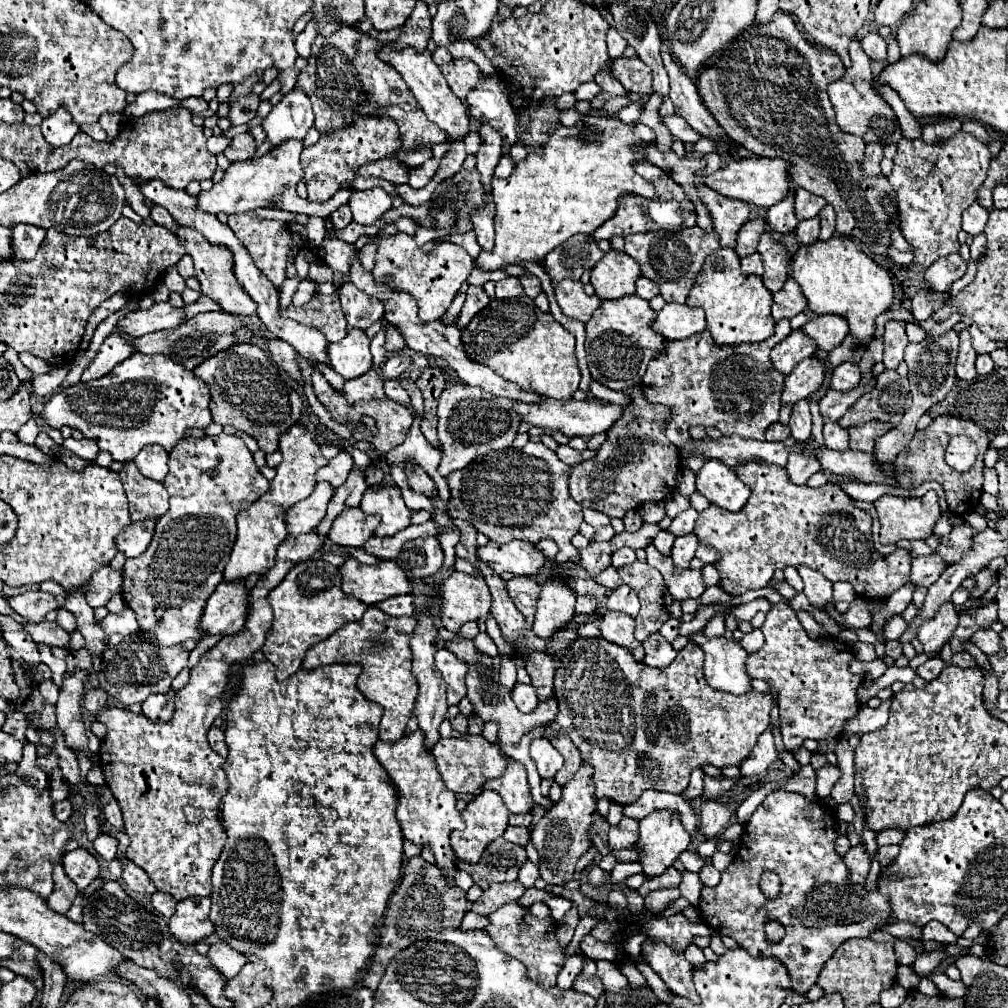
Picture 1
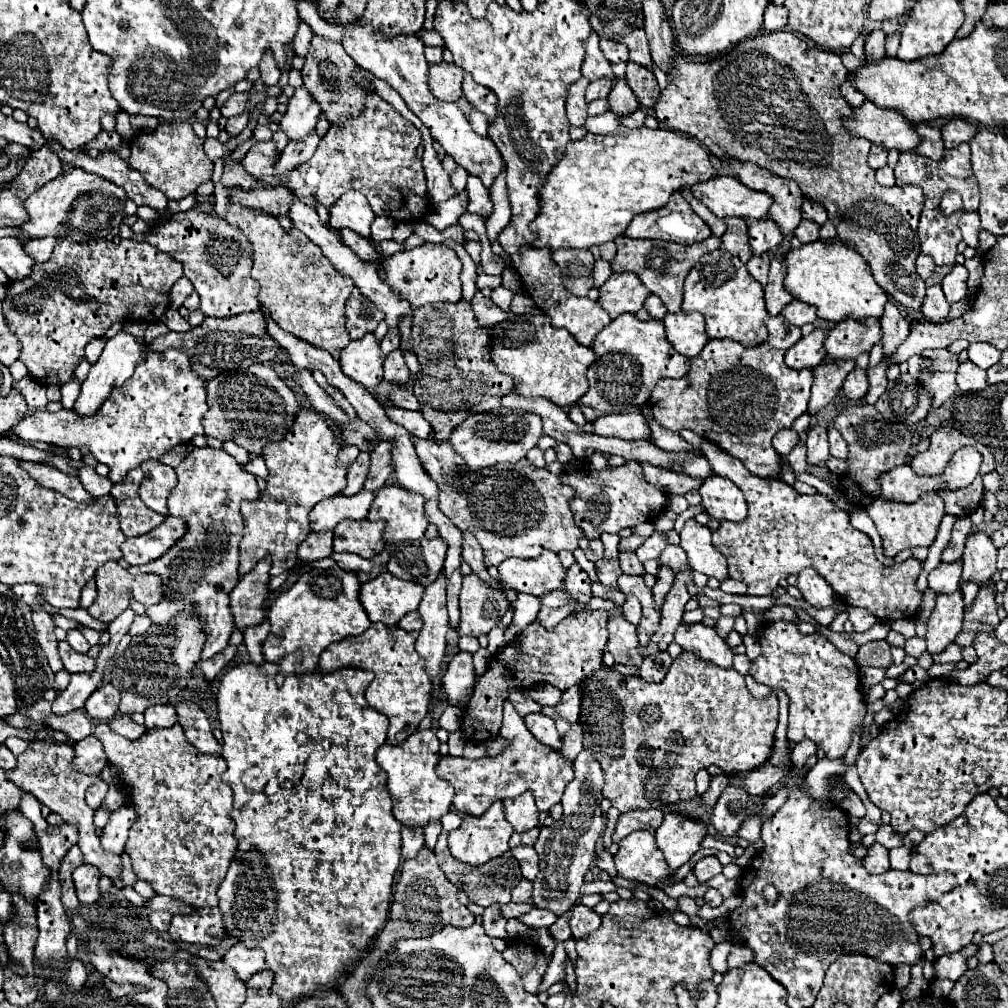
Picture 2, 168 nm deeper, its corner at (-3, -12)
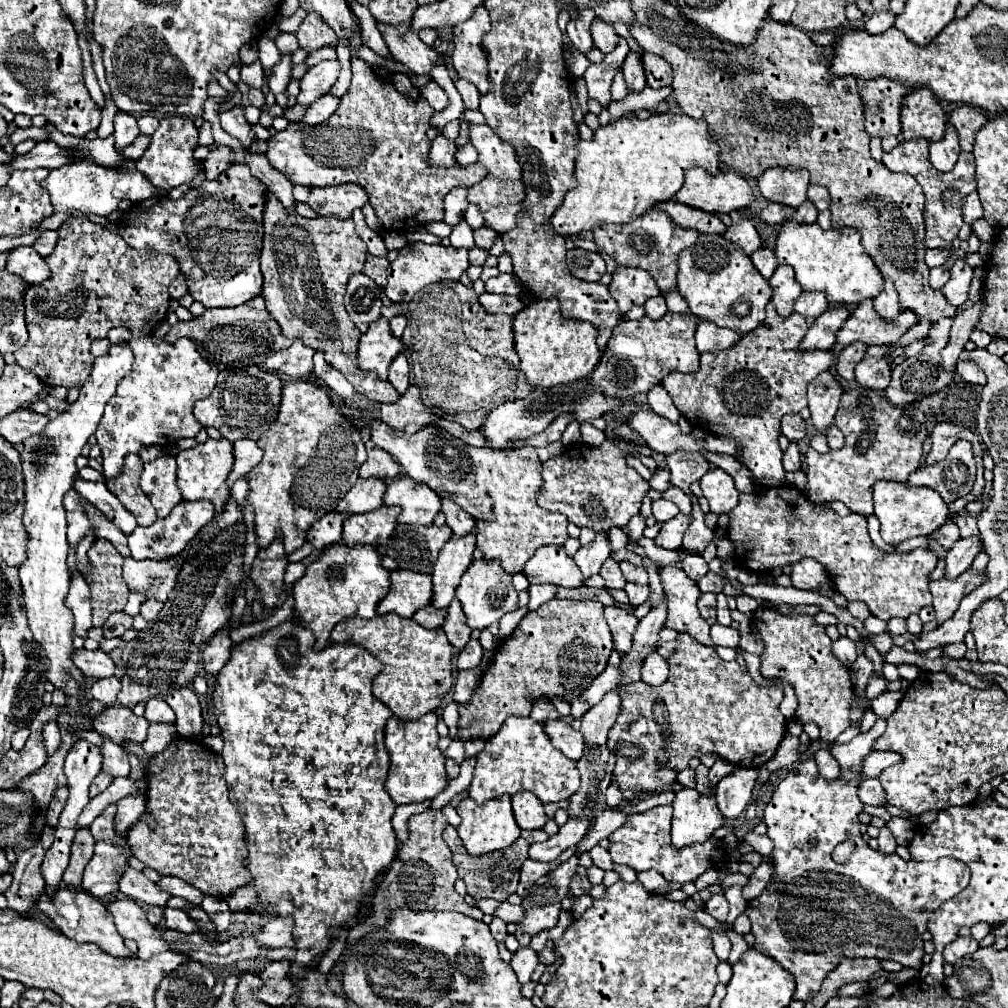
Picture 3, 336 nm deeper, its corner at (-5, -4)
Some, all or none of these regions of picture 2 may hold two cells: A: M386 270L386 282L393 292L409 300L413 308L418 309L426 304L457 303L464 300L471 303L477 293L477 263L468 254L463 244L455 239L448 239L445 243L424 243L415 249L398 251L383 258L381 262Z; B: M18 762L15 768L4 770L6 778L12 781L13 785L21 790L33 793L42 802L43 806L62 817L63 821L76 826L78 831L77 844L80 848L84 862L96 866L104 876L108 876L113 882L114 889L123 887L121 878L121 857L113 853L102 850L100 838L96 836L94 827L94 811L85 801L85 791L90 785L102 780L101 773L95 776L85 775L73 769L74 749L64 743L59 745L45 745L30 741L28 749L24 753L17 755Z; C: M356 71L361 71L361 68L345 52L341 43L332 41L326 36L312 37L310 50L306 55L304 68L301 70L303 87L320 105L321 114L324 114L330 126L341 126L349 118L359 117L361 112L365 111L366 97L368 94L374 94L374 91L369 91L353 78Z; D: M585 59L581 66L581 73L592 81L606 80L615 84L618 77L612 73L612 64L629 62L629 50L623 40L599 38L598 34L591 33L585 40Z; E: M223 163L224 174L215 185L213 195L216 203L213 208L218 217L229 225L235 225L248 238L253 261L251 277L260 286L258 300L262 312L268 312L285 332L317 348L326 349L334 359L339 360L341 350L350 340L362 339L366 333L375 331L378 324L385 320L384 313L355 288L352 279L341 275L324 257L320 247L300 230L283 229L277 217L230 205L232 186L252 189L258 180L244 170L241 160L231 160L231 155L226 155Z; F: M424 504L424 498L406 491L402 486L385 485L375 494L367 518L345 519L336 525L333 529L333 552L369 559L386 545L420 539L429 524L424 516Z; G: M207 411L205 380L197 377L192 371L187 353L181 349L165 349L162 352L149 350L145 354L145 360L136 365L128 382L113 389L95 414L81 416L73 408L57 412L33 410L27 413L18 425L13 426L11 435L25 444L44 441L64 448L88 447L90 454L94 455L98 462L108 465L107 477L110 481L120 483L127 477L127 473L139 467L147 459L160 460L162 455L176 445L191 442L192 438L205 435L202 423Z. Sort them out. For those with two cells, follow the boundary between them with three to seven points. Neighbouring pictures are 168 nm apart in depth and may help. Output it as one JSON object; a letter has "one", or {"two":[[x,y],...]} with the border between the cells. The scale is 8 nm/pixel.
{"A":{"two":[[444,244],[453,250],[461,263],[461,299]]},"B":"one","C":"one","D":{"two":[[599,38],[599,49],[612,63]]},"E":{"two":[[355,288],[347,296],[344,305],[344,325],[351,339]]},"F":{"two":[[366,518],[372,521],[382,520],[385,523],[382,540],[386,544]]},"G":"one"}

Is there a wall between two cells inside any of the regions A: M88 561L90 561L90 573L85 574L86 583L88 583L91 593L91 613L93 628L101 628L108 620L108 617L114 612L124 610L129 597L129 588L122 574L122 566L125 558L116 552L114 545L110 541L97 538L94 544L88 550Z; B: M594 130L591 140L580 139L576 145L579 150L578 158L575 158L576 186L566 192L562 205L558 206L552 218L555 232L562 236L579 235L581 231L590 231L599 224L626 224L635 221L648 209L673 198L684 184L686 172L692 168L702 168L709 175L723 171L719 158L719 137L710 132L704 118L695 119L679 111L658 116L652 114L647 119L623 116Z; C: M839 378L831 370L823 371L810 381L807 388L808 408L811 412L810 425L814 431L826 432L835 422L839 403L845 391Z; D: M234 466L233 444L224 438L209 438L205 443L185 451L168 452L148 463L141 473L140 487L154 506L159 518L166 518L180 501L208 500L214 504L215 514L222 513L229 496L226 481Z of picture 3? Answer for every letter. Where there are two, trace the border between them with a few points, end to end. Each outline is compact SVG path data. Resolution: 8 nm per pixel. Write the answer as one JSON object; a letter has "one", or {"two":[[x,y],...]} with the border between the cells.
{"A":"one","B":"one","C":"one","D":{"two":[[175,455],[176,485],[183,499]]}}

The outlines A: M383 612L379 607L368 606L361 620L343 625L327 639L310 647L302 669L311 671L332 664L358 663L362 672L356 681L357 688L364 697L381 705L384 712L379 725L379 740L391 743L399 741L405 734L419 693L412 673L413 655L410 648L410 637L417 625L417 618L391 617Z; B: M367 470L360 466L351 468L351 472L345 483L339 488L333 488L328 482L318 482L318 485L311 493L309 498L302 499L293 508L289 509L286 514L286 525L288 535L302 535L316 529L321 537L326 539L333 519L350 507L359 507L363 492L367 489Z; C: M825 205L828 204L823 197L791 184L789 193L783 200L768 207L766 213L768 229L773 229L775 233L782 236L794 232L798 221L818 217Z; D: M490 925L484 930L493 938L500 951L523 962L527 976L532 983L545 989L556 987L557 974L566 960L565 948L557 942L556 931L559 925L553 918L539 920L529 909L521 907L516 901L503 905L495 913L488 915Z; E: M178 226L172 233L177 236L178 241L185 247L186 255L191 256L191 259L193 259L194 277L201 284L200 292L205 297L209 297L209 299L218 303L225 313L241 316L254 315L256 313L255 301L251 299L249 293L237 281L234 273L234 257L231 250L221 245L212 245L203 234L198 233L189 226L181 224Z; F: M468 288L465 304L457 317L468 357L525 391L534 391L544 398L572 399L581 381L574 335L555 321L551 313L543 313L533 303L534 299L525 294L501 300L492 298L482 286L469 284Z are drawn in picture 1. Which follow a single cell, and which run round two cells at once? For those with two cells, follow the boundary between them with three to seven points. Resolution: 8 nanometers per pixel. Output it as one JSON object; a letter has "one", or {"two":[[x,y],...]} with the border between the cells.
{"A":"one","B":{"two":[[336,488],[331,500],[327,504],[326,513],[316,528]]},"C":{"two":[[796,188],[793,199],[793,212],[798,220]]},"D":"one","E":"one","F":{"two":[[492,298],[476,315],[461,331]]}}

